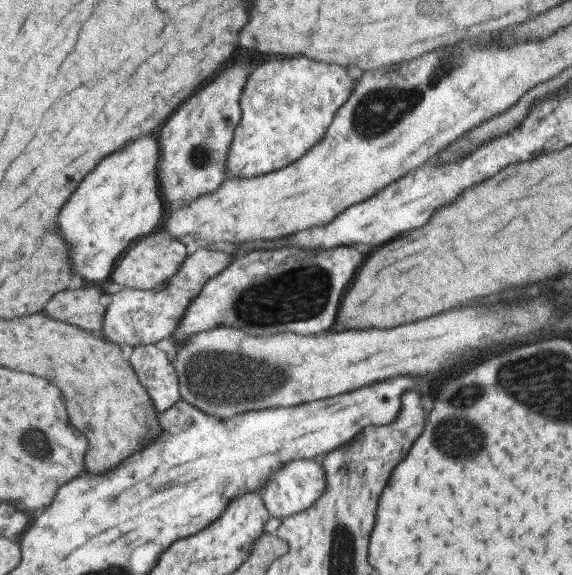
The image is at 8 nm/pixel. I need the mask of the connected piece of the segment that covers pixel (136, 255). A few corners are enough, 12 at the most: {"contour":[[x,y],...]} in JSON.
{"contour":[[160,228],[116,264],[124,288],[168,284],[188,260],[186,246]]}

